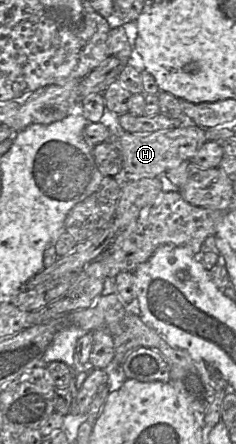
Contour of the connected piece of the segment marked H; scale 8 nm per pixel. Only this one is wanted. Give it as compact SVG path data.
M106 107L100 123L109 128L111 136L108 141L113 142L121 152L122 171L131 174L127 176L128 181L165 175L169 169L179 166L184 161L190 161L207 142L205 129L194 124L183 123L173 129L150 134L132 134L123 129L119 117L118 113L110 111Z

